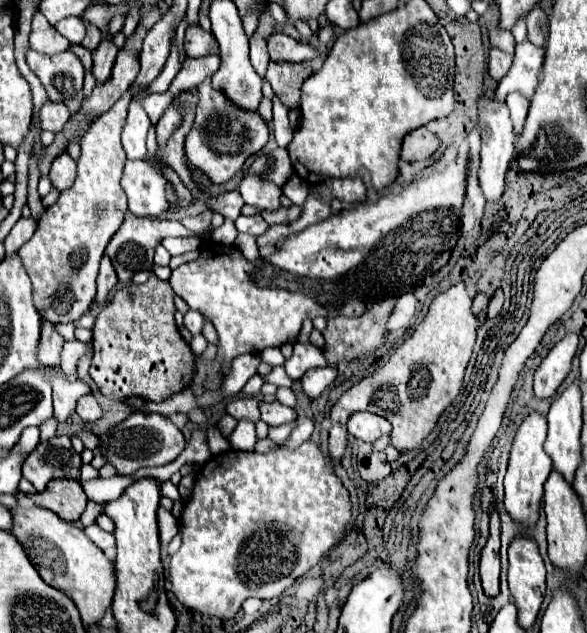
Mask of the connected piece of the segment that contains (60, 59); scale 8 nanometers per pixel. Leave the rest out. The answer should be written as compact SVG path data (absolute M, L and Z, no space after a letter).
M28 49L26 63L42 81L50 101L68 101L82 91L84 67L70 49L56 55L44 55Z

